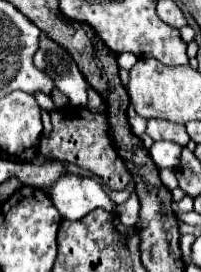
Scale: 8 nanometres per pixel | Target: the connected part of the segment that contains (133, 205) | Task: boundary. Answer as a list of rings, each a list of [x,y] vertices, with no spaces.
[[[136,193],[116,207],[115,214],[119,217],[121,224],[126,227],[134,227],[139,219],[140,203]]]

